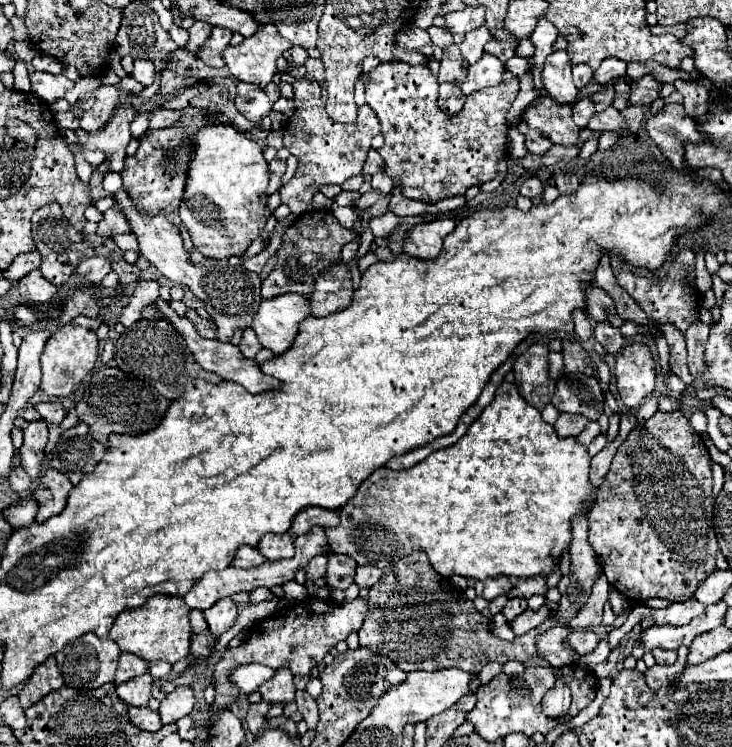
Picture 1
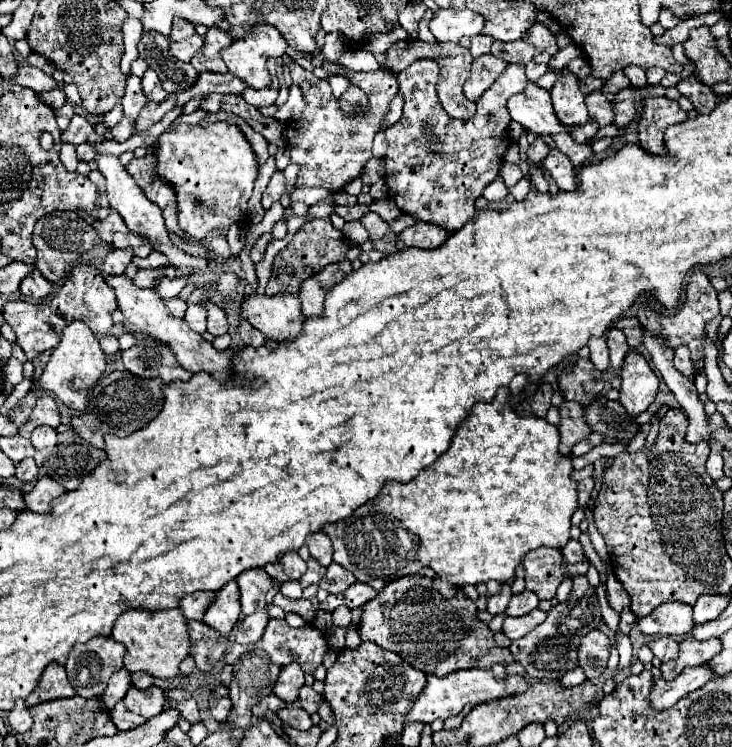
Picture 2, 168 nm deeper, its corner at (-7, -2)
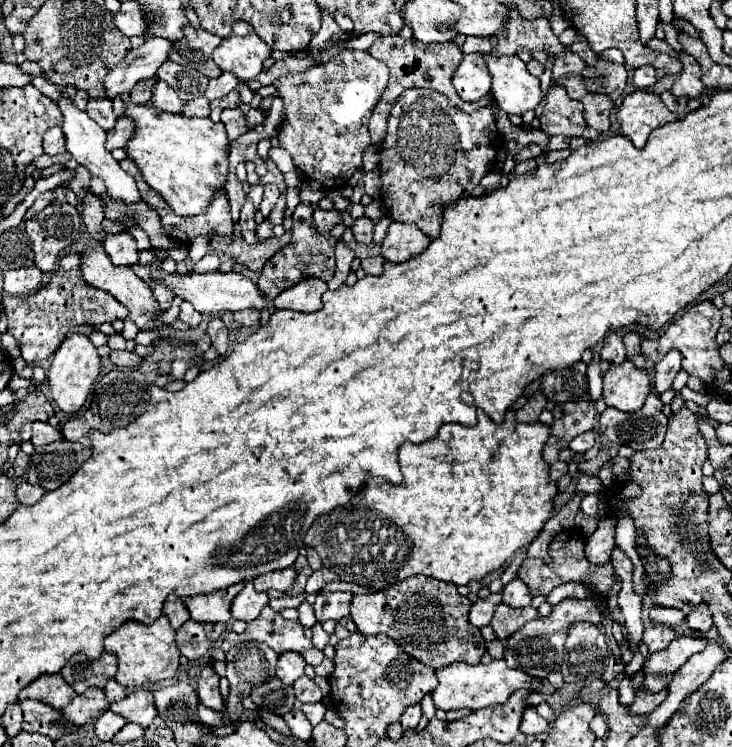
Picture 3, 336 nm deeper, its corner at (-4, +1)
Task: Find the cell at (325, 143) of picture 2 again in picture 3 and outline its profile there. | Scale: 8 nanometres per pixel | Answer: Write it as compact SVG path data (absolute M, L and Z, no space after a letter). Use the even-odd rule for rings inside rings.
M344 50L324 64L316 64L306 72L284 74L274 82L286 112L278 132L280 148L290 152L304 178L316 180L324 188L342 188L362 168L364 152L370 146L368 118L386 82L386 66L360 50Z

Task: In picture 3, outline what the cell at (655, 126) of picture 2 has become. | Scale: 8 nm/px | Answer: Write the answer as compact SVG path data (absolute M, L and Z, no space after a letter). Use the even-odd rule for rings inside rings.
M636 90L624 98L618 118L620 132L630 138L636 148L642 148L652 130L676 120L678 116L664 106L658 94L648 90Z

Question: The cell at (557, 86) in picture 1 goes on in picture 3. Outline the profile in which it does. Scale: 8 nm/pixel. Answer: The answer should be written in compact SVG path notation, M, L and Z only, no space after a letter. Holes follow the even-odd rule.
M562 84L550 86L546 94L546 106L542 112L542 130L550 136L562 134L562 136L580 136L586 128L584 116L582 116L582 102L570 100L566 94L566 88Z

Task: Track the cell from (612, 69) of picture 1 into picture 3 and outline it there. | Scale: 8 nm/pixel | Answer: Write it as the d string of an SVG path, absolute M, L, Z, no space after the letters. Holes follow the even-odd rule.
M642 66L634 70L634 86L636 88L650 88L656 82L656 72L652 66Z

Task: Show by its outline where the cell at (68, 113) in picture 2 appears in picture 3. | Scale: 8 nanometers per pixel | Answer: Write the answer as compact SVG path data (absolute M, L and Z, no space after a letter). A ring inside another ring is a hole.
M33 76L31 82L42 94L49 97L55 103L57 102L58 98L61 96L58 87L49 82L43 76Z

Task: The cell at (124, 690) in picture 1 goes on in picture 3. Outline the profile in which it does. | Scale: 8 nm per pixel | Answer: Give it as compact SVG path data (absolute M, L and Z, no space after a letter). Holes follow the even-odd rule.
M136 690L128 694L124 700L112 702L110 710L114 710L116 714L122 714L124 718L140 726L150 726L150 722L158 716L150 690Z

